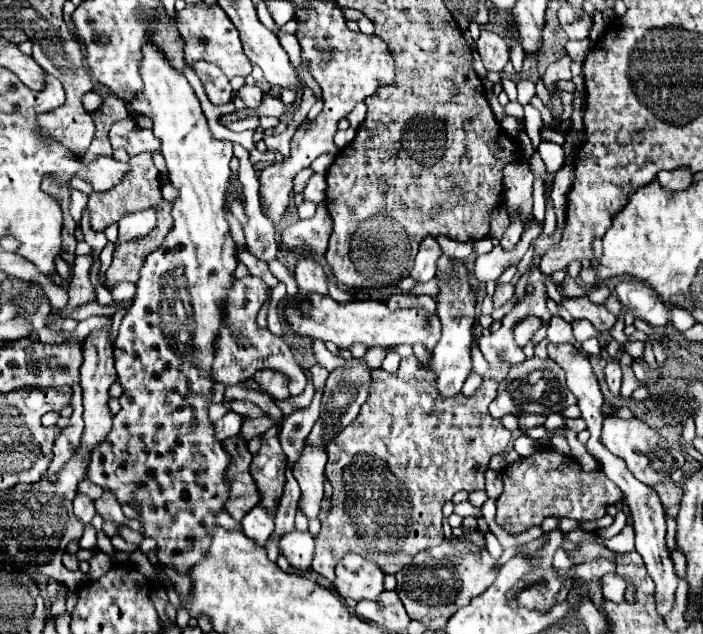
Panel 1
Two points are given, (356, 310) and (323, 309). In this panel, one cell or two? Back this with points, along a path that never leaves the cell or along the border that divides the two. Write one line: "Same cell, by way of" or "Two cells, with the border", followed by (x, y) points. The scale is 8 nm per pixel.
Same cell, by way of (339, 312)

